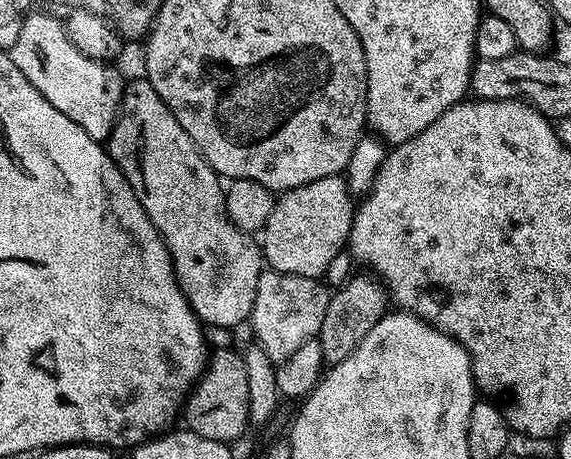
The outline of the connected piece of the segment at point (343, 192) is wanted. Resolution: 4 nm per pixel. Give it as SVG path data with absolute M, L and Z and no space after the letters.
M342 175L317 178L305 186L282 193L261 233L266 267L281 274L297 274L314 280L326 277L329 262L348 247L355 221L356 201Z

